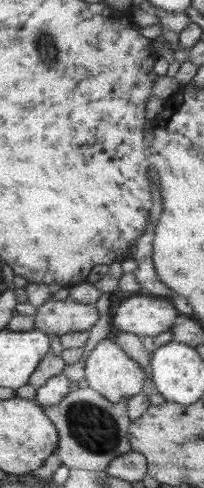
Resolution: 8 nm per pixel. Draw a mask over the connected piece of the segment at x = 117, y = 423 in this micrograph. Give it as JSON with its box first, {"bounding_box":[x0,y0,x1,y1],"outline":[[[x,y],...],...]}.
{"bounding_box":[43,387,131,472],"outline":[[[86,387],[69,391],[56,405],[43,406],[60,435],[57,456],[61,465],[69,469],[103,472],[112,458],[131,451],[126,402],[127,398],[116,403],[109,402],[99,391]]]}

